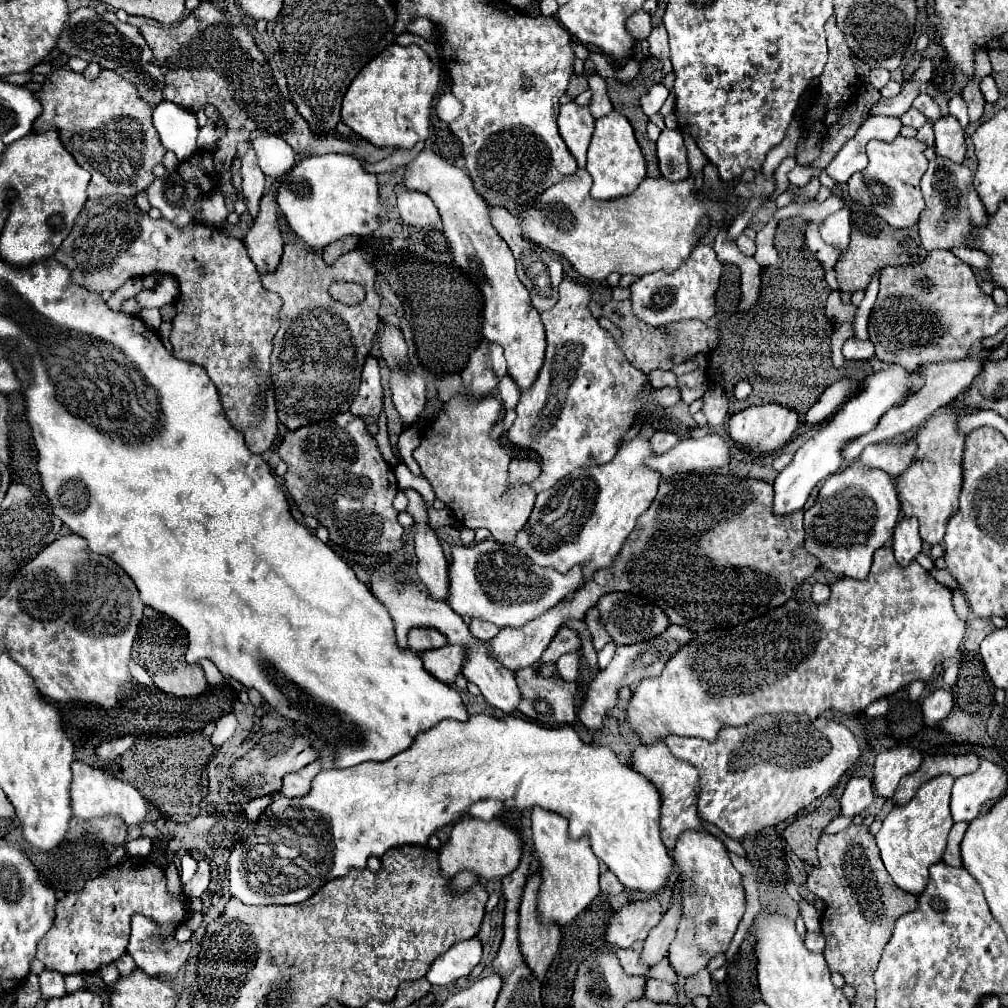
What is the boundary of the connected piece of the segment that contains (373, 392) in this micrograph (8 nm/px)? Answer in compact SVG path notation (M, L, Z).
M371 354L365 360L363 366L363 376L361 376L361 386L359 392L351 404L351 412L361 418L375 420L379 416L383 404L383 388L381 388L381 376L379 376L379 364L377 358Z

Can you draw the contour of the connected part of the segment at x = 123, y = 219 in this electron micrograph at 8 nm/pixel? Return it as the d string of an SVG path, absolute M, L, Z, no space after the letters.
M103 196L85 202L73 230L55 252L55 260L59 260L71 272L71 280L75 284L91 292L115 292L129 278L149 276L155 272L175 276L179 284L179 296L174 303L177 316L173 320L173 332L169 338L173 344L173 354L179 360L195 362L207 370L209 378L219 390L223 410L233 428L243 432L245 444L251 452L263 454L277 438L277 410L269 376L269 354L273 350L273 336L279 328L281 298L275 292L265 292L261 286L259 272L251 262L243 240L225 236L217 230L215 242L213 234L215 228L203 224L191 224L179 230L163 218L153 220L135 206L135 198L131 196Z

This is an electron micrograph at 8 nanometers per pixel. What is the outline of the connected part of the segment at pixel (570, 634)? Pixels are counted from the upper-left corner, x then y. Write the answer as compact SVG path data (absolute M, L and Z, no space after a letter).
M563 626L557 636L551 640L549 648L543 652L543 662L557 662L557 658L565 652L575 652L581 648L581 638L577 634L577 630L569 628L569 626Z

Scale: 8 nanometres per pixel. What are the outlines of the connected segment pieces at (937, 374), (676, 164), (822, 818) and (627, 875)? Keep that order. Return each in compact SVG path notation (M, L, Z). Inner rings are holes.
M969 356L969 358L965 358L961 362L943 362L943 364L927 364L927 366L923 366L923 378L925 378L923 388L919 392L915 392L915 396L909 396L901 404L889 408L883 414L883 418L879 420L879 424L871 432L867 432L865 436L859 436L857 440L849 442L847 448L843 450L843 458L847 462L855 462L861 456L865 446L887 442L887 440L905 436L911 430L917 430L923 424L923 420L933 416L939 408L951 404L959 396L961 390L967 390L971 386L971 382L977 378L977 374L981 372L981 366L983 366L983 358L981 356L975 356L975 358Z
M665 128L661 130L661 136L657 138L655 144L661 176L667 180L685 180L689 176L689 162L681 132Z
M827 796L815 812L803 814L787 826L787 844L805 864L819 864L815 852L817 840L823 834L825 826L839 814L839 800L835 796Z
M475 714L469 716L467 722L457 722L457 720L443 720L441 724L437 724L435 728L419 734L413 742L411 748L395 754L393 758L385 760L385 762L363 762L355 768L345 768L345 770L323 770L313 778L313 786L311 792L303 798L285 798L279 796L275 798L265 812L247 826L245 836L251 836L251 844L263 844L263 848L267 848L267 856L271 856L271 860L279 860L279 892L275 892L275 896L255 896L255 892L239 892L239 900L245 904L301 904L307 898L311 898L325 882L345 876L351 868L365 868L367 858L369 856L383 856L389 848L393 846L403 846L403 844L427 844L429 834L433 834L435 830L443 828L445 824L457 820L457 818L465 818L465 816L475 816L481 820L491 820L497 816L503 816L507 812L513 810L527 810L533 806L541 806L545 810L557 812L561 814L567 822L569 822L569 836L571 838L589 838L591 850L593 854L607 864L607 868L623 882L625 888L629 890L641 890L645 894L655 894L657 890L665 888L669 874L673 872L673 860L671 854L667 852L667 848L663 846L661 838L659 838L659 808L661 808L661 796L657 792L657 788L641 774L637 774L631 766L621 764L619 758L615 756L615 752L611 752L607 746L595 746L595 744L585 744L579 734L571 728L571 726L561 726L561 728L547 728L543 724L525 720L521 716L505 716L505 718L491 718L485 714Z

